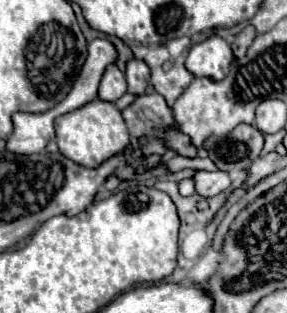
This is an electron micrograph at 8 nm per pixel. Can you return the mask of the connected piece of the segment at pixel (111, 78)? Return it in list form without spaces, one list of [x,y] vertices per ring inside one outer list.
[[[111,64],[107,68],[107,72],[103,74],[103,80],[101,80],[101,86],[99,86],[99,98],[105,100],[105,102],[115,102],[125,92],[127,92],[125,74],[115,64]]]

